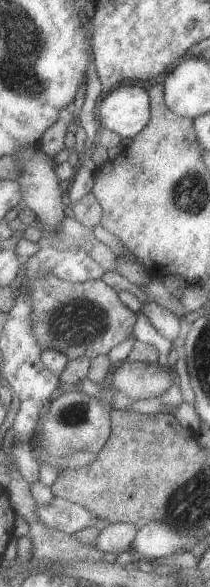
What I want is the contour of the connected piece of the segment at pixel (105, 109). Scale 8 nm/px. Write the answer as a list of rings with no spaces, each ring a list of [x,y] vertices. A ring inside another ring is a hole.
[[[144,87],[116,88],[104,99],[98,118],[105,128],[135,138],[151,125],[153,97]]]

